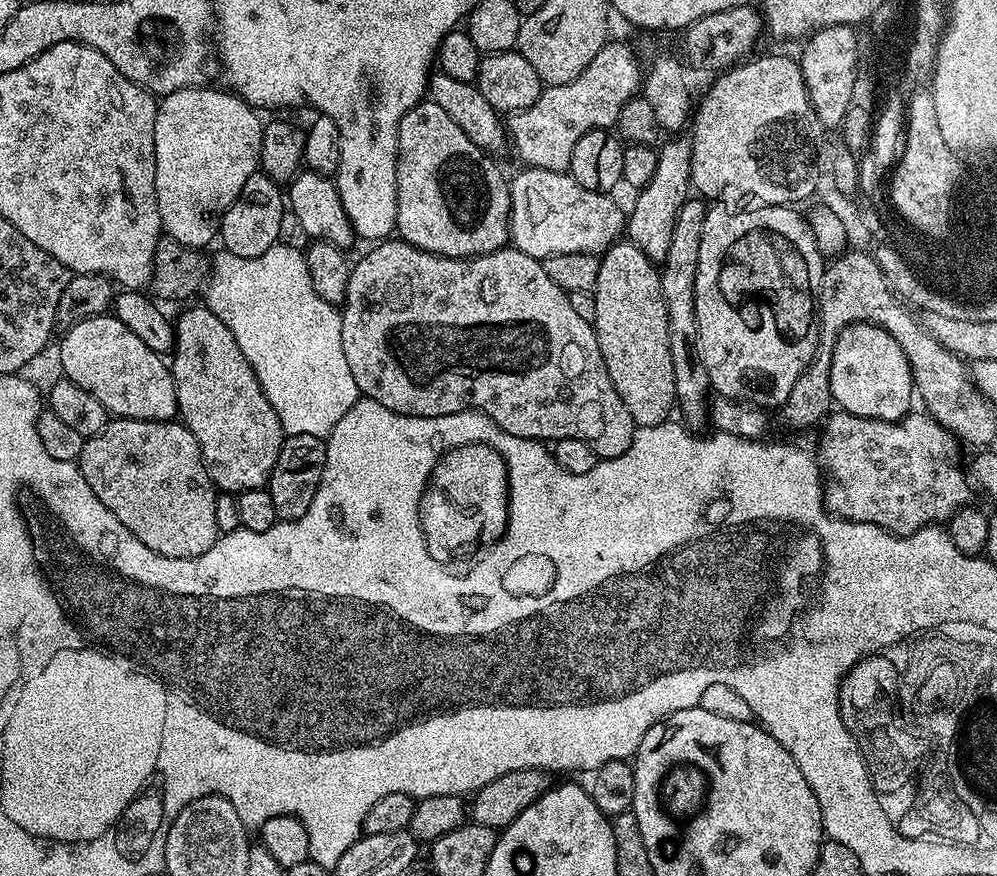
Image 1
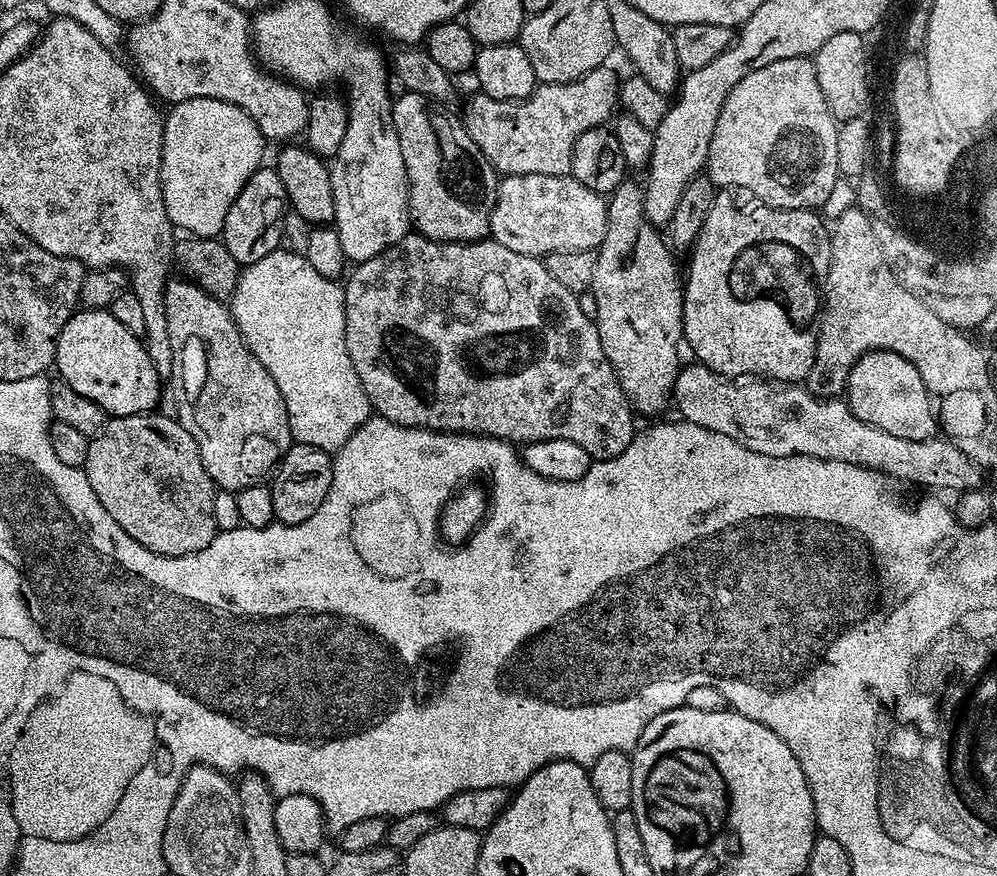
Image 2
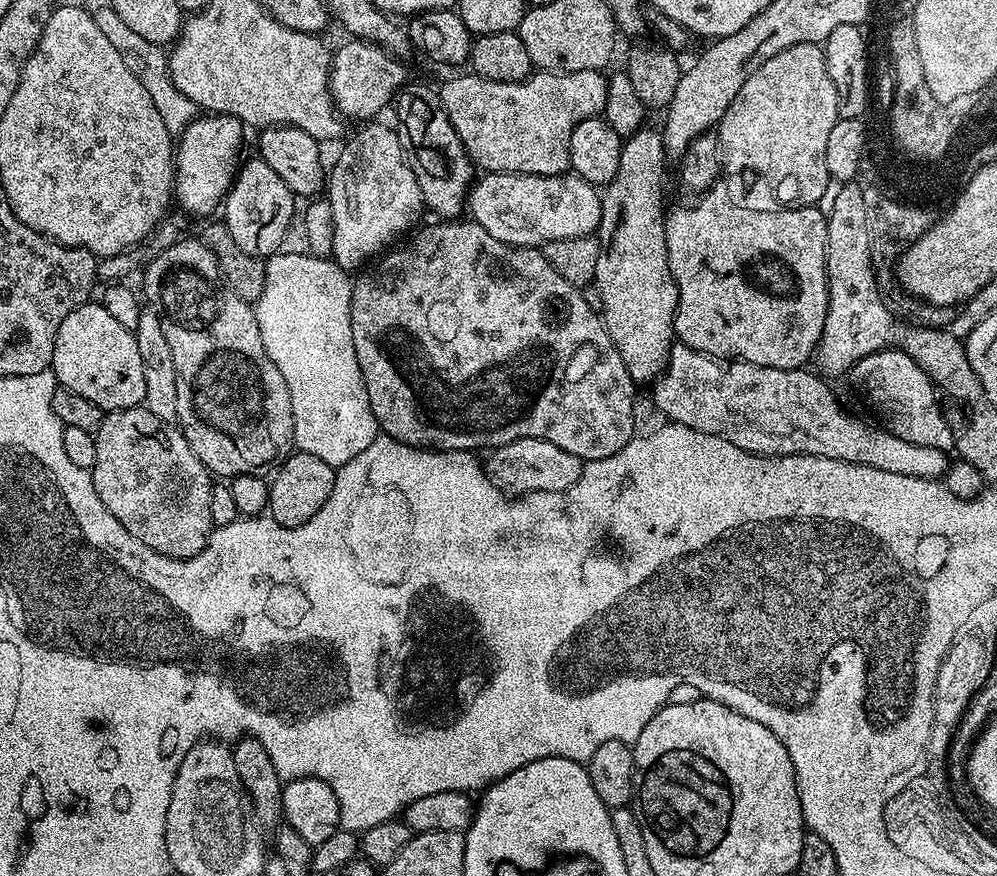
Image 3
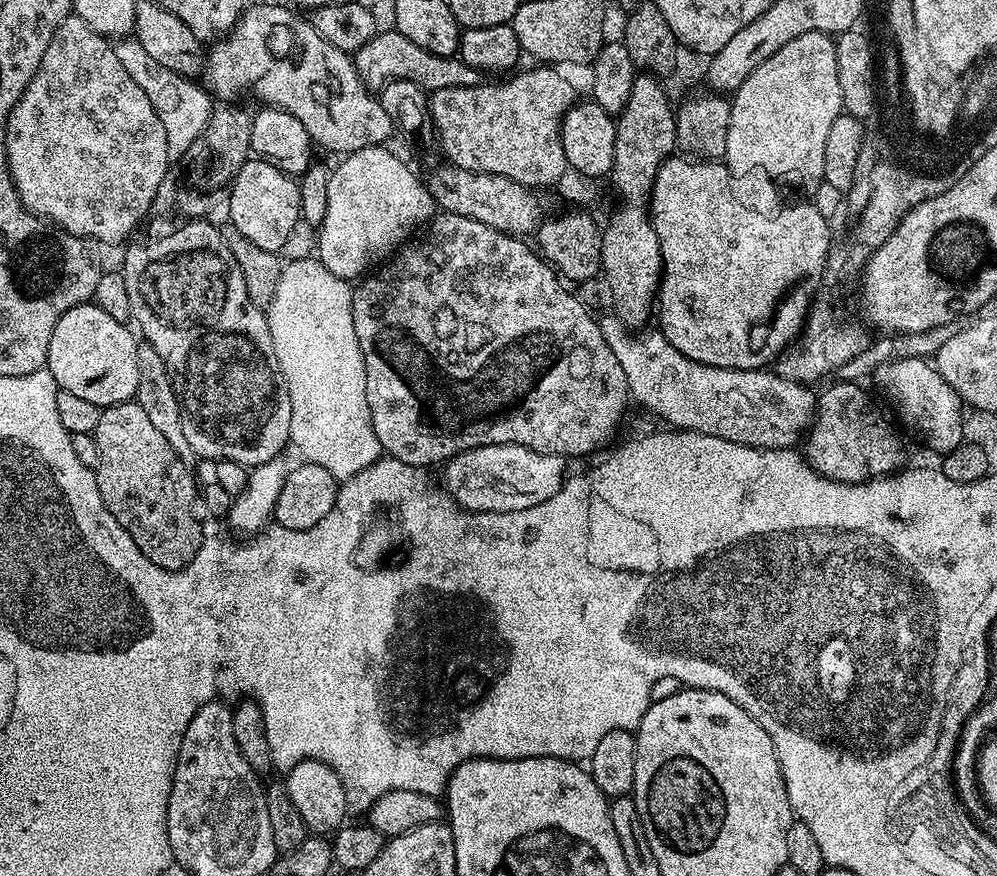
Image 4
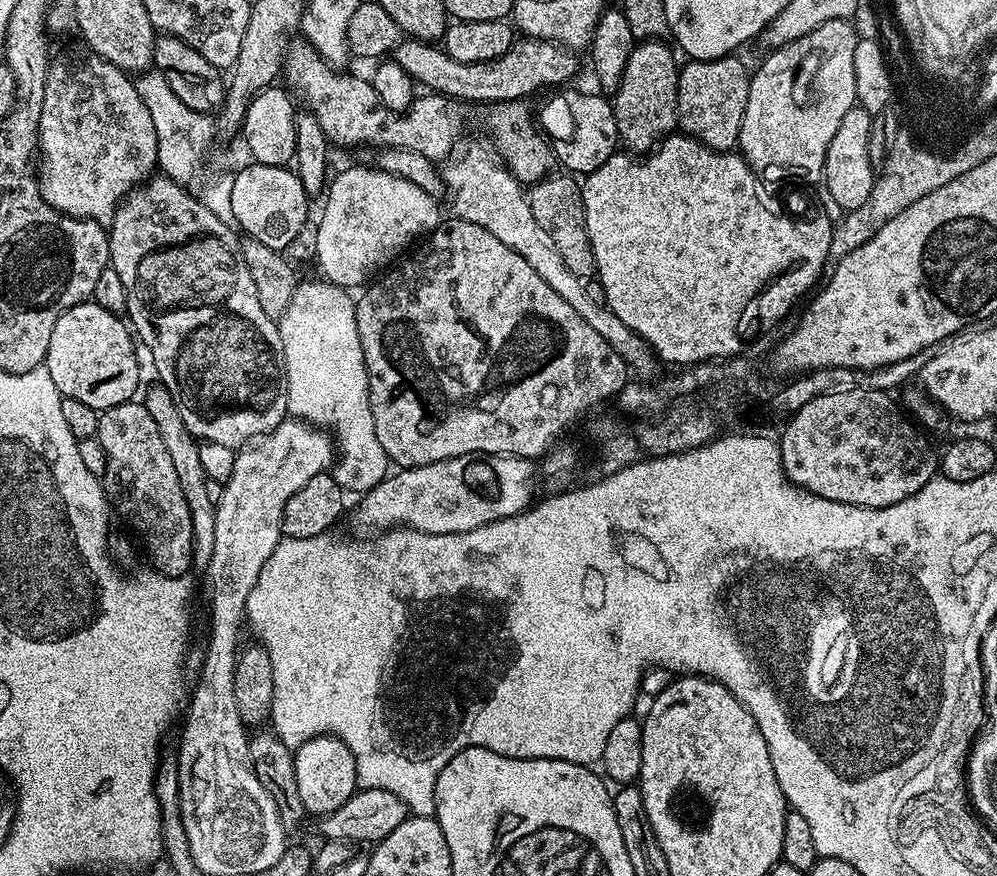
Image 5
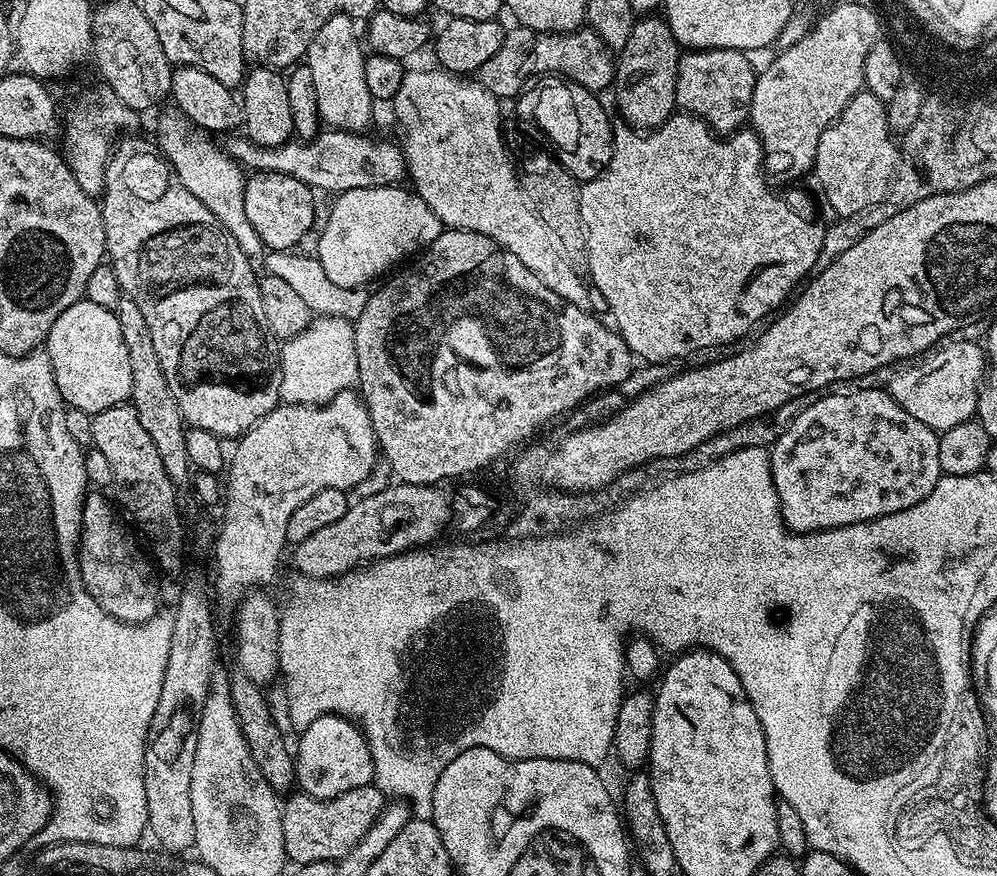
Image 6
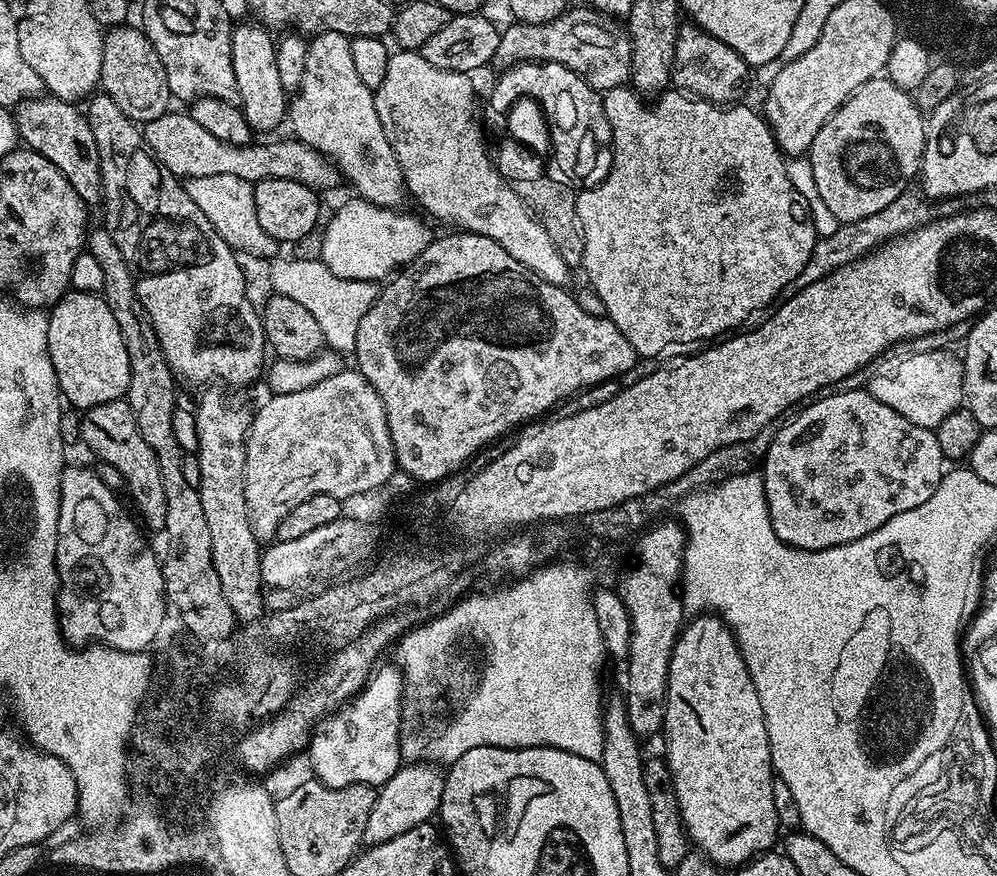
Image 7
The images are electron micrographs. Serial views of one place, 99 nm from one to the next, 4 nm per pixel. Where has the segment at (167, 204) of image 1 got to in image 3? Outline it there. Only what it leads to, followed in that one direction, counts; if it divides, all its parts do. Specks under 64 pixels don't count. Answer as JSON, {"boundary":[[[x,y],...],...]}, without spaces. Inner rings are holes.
{"boundary":[[[219,114],[197,115],[185,126],[174,148],[174,200],[177,205],[180,203],[192,216],[208,216],[215,208],[217,211],[223,205],[242,163],[240,147],[244,144],[244,132],[246,133],[245,125],[238,118]]]}

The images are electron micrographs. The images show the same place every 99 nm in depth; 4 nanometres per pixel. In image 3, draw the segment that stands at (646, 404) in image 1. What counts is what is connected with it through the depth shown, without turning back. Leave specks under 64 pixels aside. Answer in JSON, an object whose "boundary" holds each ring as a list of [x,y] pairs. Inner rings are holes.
{"boundary":[[[648,127],[637,128],[621,143],[618,174],[614,174],[609,184],[603,185],[600,198],[602,218],[598,229],[600,253],[594,281],[594,289],[600,295],[598,311],[604,321],[604,329],[610,334],[622,362],[626,362],[630,378],[640,386],[655,381],[668,364],[668,355],[674,343],[678,306],[678,290],[670,270],[664,237],[666,212],[665,209],[660,209],[664,204],[664,188],[660,185],[660,175],[664,172],[664,160],[666,161],[664,137],[657,129],[655,132]]]}

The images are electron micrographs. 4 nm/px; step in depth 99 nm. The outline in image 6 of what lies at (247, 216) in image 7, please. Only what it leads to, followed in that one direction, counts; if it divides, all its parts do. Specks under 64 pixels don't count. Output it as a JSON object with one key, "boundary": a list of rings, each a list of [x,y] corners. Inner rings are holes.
{"boundary":[[[168,114],[158,124],[159,151],[174,168],[186,190],[218,218],[221,226],[242,246],[243,252],[249,258],[258,253],[261,255],[264,250],[261,238],[245,212],[245,171],[221,147],[219,149],[210,141],[213,139],[198,138],[198,135],[199,131],[183,116]]]}

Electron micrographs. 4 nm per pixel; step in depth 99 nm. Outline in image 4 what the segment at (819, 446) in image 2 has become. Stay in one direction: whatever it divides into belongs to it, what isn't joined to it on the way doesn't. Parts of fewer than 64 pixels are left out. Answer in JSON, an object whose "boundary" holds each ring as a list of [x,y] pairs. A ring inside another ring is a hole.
{"boundary":[[[615,316],[599,317],[602,338],[606,338],[606,346],[614,350],[614,358],[618,358],[618,366],[622,366],[622,374],[626,374],[628,391],[631,399],[636,400],[648,412],[661,416],[665,425],[685,432],[710,434],[714,438],[726,438],[735,444],[745,444],[751,448],[791,448],[801,443],[807,433],[816,410],[817,393],[809,385],[798,381],[788,381],[777,376],[772,370],[754,368],[715,368],[702,362],[694,362],[682,354],[682,350],[674,350],[670,342],[658,330],[636,331],[623,324]]]}

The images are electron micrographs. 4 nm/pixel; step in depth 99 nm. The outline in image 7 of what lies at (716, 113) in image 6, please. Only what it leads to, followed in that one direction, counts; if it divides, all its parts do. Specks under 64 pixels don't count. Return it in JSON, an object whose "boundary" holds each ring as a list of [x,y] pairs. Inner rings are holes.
{"boundary":[[[691,22],[681,23],[678,30],[678,42],[674,50],[674,62],[672,63],[671,83],[675,85],[679,91],[695,96],[697,100],[709,100],[711,104],[721,106],[731,105],[740,96],[740,91],[744,88],[748,76],[750,80],[750,66],[741,58],[734,50],[730,50],[730,46],[726,46],[726,42],[722,42],[718,38],[714,38],[706,31],[705,28],[699,28],[697,24]]]}

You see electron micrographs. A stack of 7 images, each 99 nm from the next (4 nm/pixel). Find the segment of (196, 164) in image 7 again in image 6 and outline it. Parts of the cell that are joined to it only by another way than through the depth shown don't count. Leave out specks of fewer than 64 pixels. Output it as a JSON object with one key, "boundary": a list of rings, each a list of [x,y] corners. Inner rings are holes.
{"boundary":[[[324,130],[312,140],[289,142],[280,146],[258,146],[253,140],[248,139],[247,135],[236,134],[229,139],[233,140],[229,142],[228,146],[226,145],[226,152],[244,170],[251,170],[253,173],[281,172],[287,176],[298,178],[298,182],[307,184],[317,193],[339,194],[351,188],[387,188],[399,185],[406,176],[401,145],[399,143],[387,144],[384,140],[367,140],[366,137],[367,135],[355,132]]]}

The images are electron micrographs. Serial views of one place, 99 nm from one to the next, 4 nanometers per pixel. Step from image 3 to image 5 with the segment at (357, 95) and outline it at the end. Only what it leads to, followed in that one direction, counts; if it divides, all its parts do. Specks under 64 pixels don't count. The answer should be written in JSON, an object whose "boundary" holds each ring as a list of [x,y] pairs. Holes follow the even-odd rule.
{"boundary":[[[401,39],[394,51],[397,64],[410,74],[417,85],[426,87],[436,94],[443,94],[457,102],[469,100],[472,104],[508,104],[512,100],[524,100],[531,92],[539,88],[564,86],[567,80],[572,80],[579,70],[580,64],[576,61],[577,53],[570,48],[564,48],[549,40],[517,39],[502,54],[502,58],[494,58],[490,62],[458,62],[444,52],[443,47],[432,42]]]}

